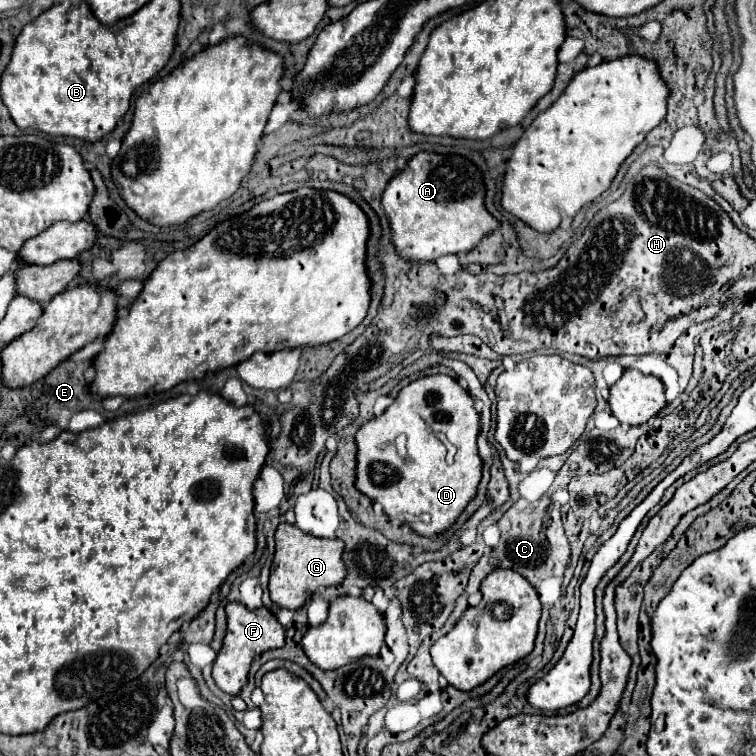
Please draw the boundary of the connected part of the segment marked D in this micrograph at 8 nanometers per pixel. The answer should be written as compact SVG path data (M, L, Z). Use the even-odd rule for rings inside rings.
M444 374L426 376L410 382L400 390L392 406L380 416L364 424L356 432L358 444L358 480L356 488L370 500L380 502L390 518L404 518L404 514L430 514L432 516L432 536L446 532L460 516L460 512L470 504L478 492L482 480L482 460L478 456L478 432L480 414L474 410L474 400L462 386ZM406 420L420 420L432 432L444 434L450 444L458 448L454 464L438 464L430 474L420 472L420 464L408 464L406 456L400 456L396 440L406 436Z

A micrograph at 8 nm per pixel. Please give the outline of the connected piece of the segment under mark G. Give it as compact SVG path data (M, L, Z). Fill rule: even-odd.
M280 524L276 528L276 554L270 572L270 598L280 608L298 610L302 608L320 588L340 586L348 576L342 560L344 542L338 538L314 538L292 524Z

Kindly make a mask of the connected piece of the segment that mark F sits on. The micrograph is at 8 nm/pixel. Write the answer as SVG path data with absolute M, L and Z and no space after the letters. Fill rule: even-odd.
M228 604L226 616L228 616L228 632L226 632L226 638L224 638L224 646L218 652L218 658L214 662L212 676L214 676L220 690L228 692L230 696L238 696L242 686L248 680L252 660L266 650L282 648L284 640L286 640L286 628L264 606L250 610L244 604Z

